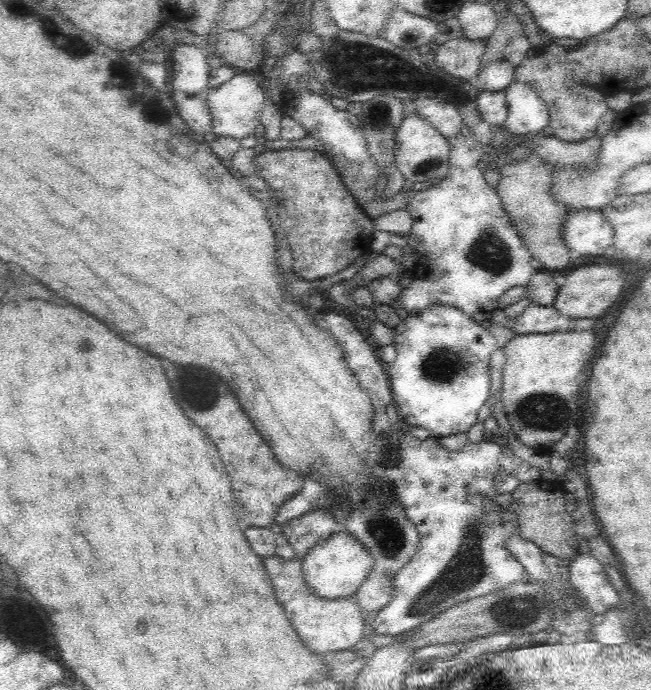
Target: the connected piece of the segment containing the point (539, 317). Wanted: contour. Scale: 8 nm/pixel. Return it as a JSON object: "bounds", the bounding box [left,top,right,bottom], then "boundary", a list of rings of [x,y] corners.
{"bounds":[513,303,574,334],"boundary":[[[530,303],[519,316],[514,319],[513,327],[515,334],[549,333],[567,331],[574,328],[574,320],[559,313],[554,306],[542,306]]]}

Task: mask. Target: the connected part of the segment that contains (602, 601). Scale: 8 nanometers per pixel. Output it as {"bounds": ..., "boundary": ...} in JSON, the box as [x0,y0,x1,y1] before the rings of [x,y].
{"bounds":[568,552,622,614],"boundary":[[[579,552],[576,556],[572,556],[570,564],[568,564],[568,570],[571,586],[581,594],[583,604],[585,604],[592,614],[602,614],[602,612],[606,612],[610,608],[620,609],[618,608],[618,606],[622,606],[620,596],[618,596],[618,592],[616,592],[610,581],[608,581],[604,565],[589,552]]]}

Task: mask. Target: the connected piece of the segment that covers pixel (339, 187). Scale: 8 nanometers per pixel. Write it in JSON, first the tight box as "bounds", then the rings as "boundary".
{"bounds":[252,148,375,280],"boundary":[[[281,148],[263,150],[252,158],[252,172],[262,177],[267,184],[267,192],[277,190],[283,193],[283,198],[278,200],[278,217],[282,220],[282,228],[294,252],[294,272],[302,280],[319,280],[331,276],[346,268],[361,256],[370,256],[372,250],[368,245],[375,232],[372,218],[366,211],[358,206],[357,200],[342,182],[336,166],[326,155],[317,150]]]}

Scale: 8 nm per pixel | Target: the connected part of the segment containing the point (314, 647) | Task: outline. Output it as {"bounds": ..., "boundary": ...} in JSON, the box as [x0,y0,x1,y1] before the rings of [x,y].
{"bounds":[261,555,369,654],"boundary":[[[278,555],[261,557],[266,572],[274,585],[278,602],[284,607],[294,630],[302,642],[316,654],[352,649],[364,637],[364,625],[369,621],[361,612],[357,598],[320,598],[308,586],[302,563],[296,558],[280,558]]]}

